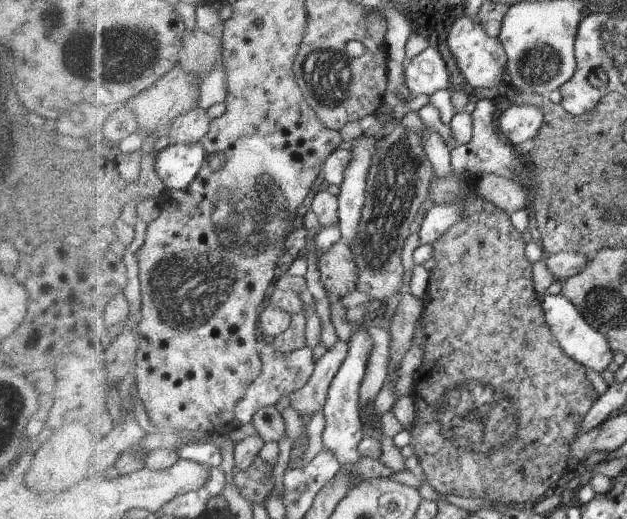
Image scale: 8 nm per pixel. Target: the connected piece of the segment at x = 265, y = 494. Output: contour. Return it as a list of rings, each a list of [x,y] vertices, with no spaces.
[[[262,456],[256,459],[256,465],[250,467],[248,471],[235,467],[233,475],[235,476],[235,485],[241,492],[241,495],[250,503],[266,503],[274,491],[274,480],[272,478],[274,466],[262,459]]]

